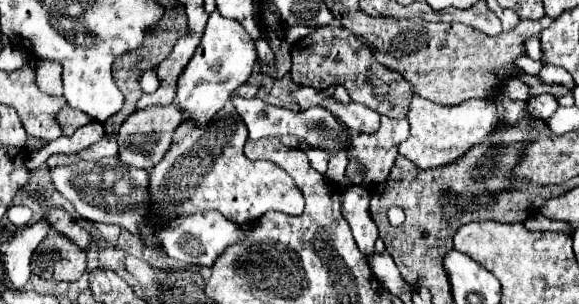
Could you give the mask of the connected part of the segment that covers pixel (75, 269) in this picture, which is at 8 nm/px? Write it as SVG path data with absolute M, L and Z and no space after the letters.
M61 233L47 235L37 247L31 269L43 279L77 281L87 269L87 251L81 251L69 237Z

